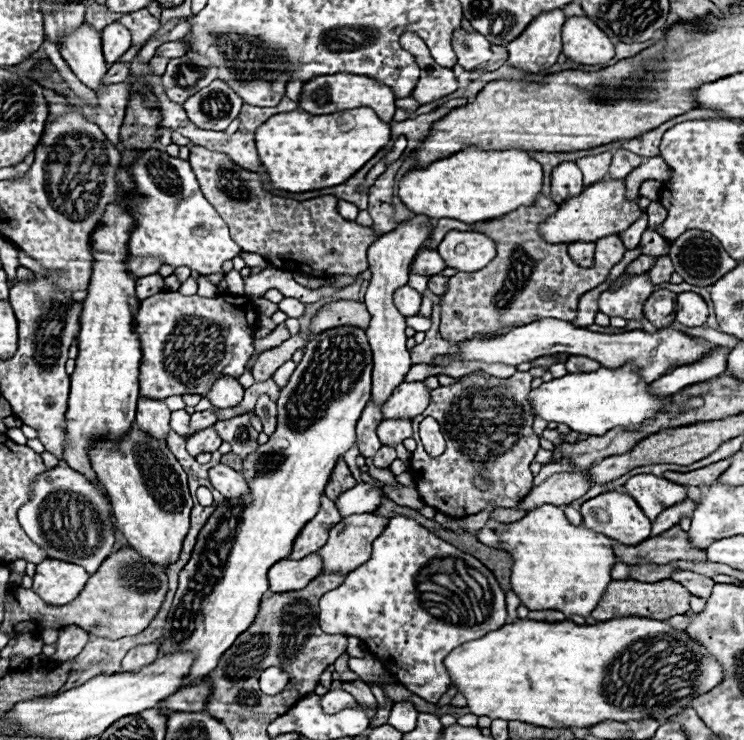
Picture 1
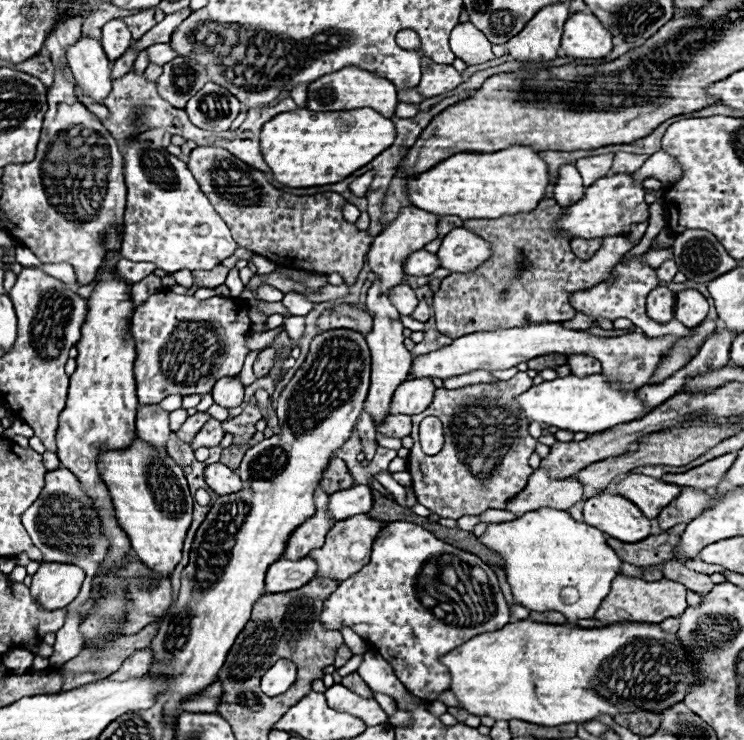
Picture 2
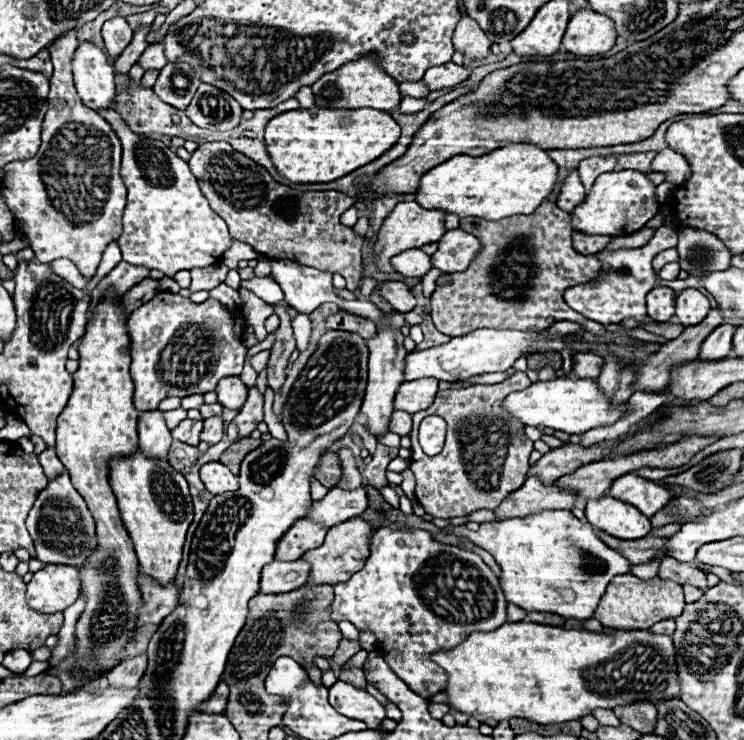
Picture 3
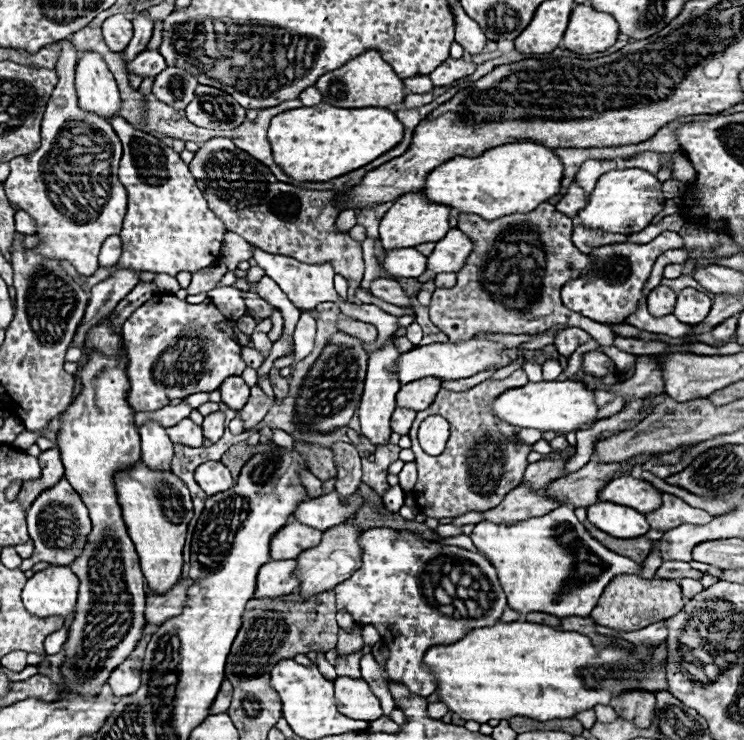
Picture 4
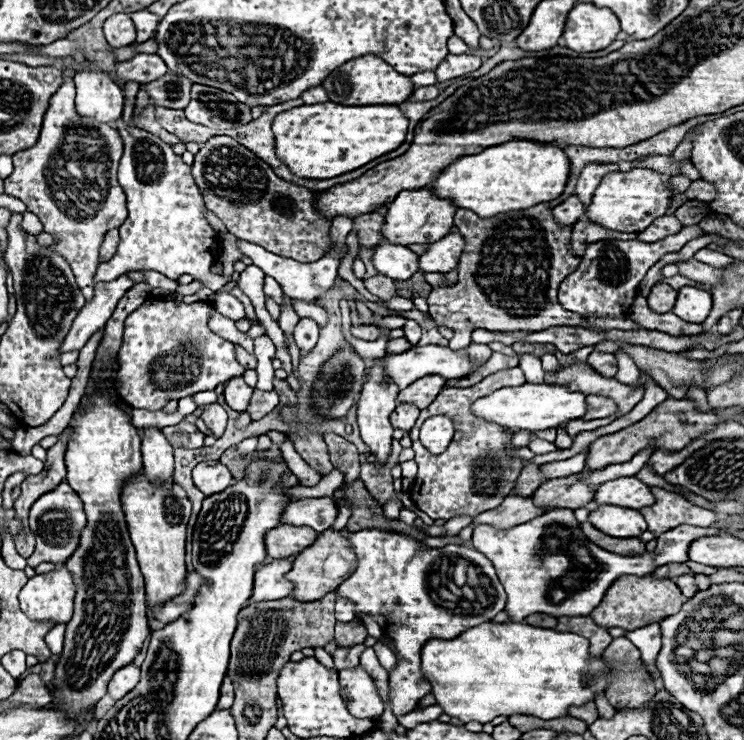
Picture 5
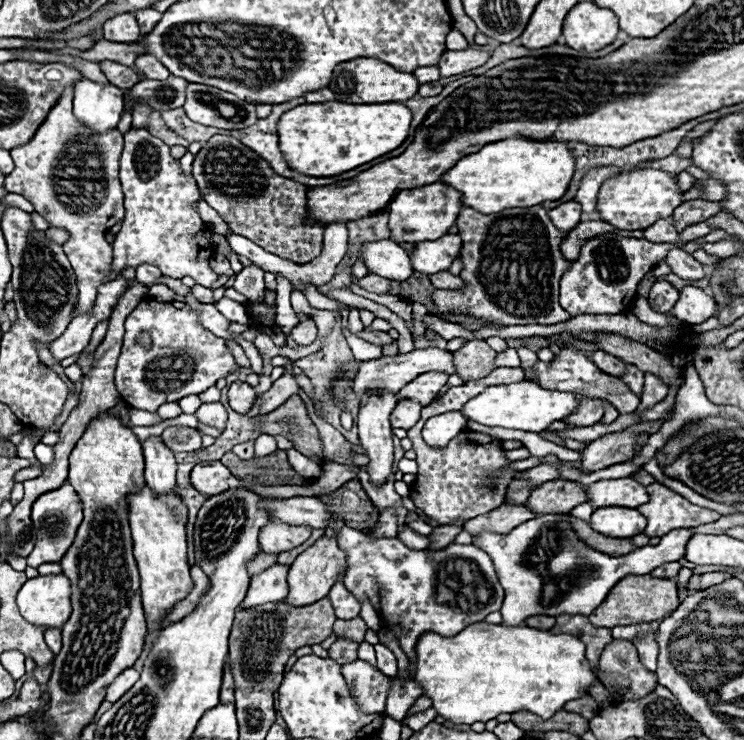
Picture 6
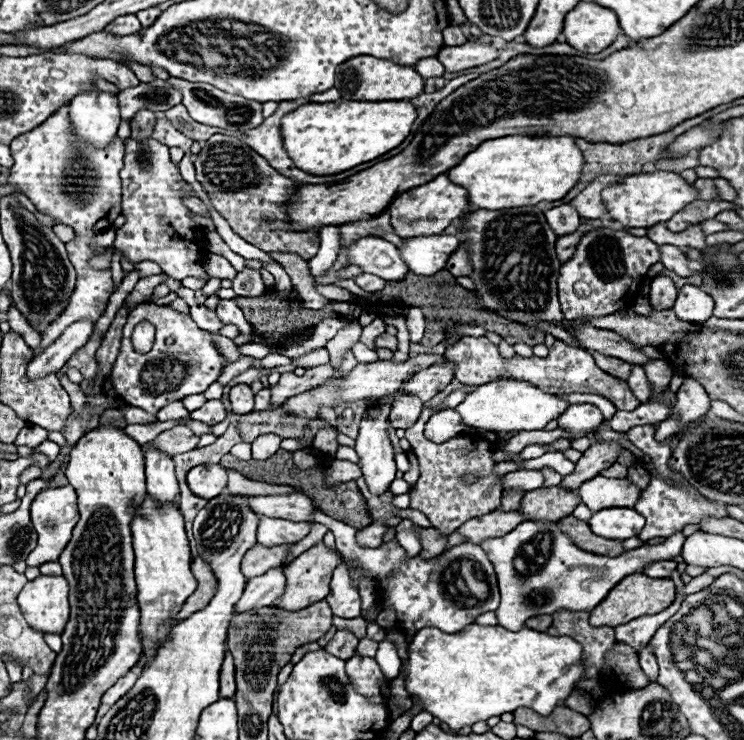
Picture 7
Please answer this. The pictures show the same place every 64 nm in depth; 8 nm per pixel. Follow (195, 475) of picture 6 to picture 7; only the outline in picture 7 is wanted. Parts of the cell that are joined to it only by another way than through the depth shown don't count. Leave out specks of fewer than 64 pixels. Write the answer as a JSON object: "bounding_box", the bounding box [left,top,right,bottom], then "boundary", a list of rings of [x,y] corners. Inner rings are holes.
{"bounding_box":[186,464,228,498],"boundary":[[[202,464],[186,476],[190,490],[200,498],[216,498],[228,486],[228,472],[220,464]]]}

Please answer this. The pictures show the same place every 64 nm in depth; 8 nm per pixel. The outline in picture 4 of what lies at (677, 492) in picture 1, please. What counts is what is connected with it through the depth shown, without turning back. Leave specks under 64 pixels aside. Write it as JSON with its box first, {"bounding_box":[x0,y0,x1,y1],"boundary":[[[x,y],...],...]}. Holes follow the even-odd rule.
{"bounding_box":[600,476,662,514],"boundary":[[[620,476],[606,484],[606,488],[600,492],[600,500],[616,502],[630,506],[642,514],[648,514],[662,506],[662,492],[656,490],[650,482],[634,476]]]}

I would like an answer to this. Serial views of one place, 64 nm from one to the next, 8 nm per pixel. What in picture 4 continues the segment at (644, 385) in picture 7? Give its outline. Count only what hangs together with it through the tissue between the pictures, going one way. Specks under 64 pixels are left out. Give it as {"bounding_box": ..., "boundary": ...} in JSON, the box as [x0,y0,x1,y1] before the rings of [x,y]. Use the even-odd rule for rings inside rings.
{"bounding_box":[430,202,636,380],"boundary":[[[542,202],[532,214],[510,214],[508,218],[498,218],[496,222],[484,222],[482,218],[476,218],[472,214],[458,214],[458,230],[468,234],[474,242],[474,250],[466,260],[464,270],[460,270],[458,282],[454,288],[436,288],[430,300],[430,320],[434,326],[438,326],[452,342],[468,340],[476,332],[500,332],[500,334],[540,334],[548,330],[554,324],[566,324],[566,326],[578,326],[586,330],[592,338],[604,346],[604,354],[610,356],[624,380],[628,380],[634,374],[634,362],[636,356],[622,352],[614,346],[614,332],[610,326],[604,326],[600,322],[592,322],[584,318],[582,314],[570,312],[562,300],[560,290],[566,282],[580,278],[582,274],[588,274],[594,270],[594,260],[590,256],[580,254],[572,244],[572,220],[560,214],[552,204]]]}

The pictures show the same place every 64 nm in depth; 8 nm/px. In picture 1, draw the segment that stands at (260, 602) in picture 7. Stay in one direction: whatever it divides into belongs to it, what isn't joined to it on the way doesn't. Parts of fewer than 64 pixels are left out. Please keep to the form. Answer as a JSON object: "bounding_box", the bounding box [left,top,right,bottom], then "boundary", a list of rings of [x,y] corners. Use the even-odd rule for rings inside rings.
{"bounding_box":[268,552,322,594],"boundary":[[[316,552],[308,554],[302,560],[280,560],[268,572],[270,590],[274,594],[302,590],[304,586],[308,586],[308,582],[322,574],[322,566],[322,558]]]}

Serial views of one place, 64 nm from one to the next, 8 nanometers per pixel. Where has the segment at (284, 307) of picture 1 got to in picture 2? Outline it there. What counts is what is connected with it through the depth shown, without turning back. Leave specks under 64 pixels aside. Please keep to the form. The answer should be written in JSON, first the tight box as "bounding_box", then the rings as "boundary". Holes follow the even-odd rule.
{"bounding_box":[282,292,314,316],"boundary":[[[296,292],[286,294],[282,300],[282,304],[286,306],[286,310],[288,310],[290,316],[306,316],[312,310],[312,306],[314,306],[312,302],[308,302],[306,298],[302,298]]]}

